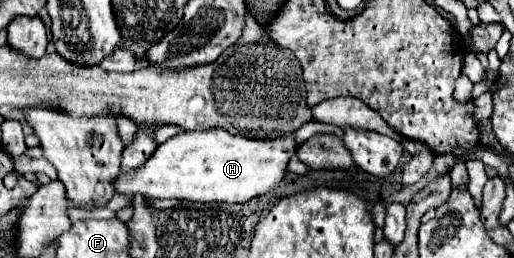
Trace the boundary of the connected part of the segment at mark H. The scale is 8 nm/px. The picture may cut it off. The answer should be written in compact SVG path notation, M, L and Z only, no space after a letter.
M214 128L214 130L206 130L206 132L180 132L172 138L168 138L166 142L162 142L142 166L138 166L134 170L120 172L112 180L112 186L114 186L116 194L128 196L128 198L142 194L144 198L160 198L160 200L176 198L180 201L202 204L244 203L254 196L266 194L272 186L276 186L282 180L288 160L294 156L296 146L298 146L298 142L294 142L292 134L276 138L276 140L254 140L254 138L246 138L246 136L228 134L222 128Z

